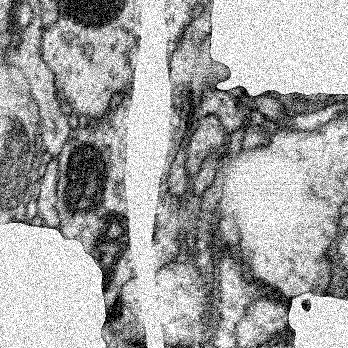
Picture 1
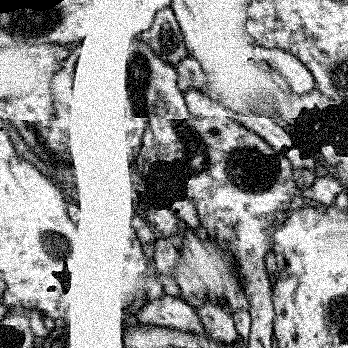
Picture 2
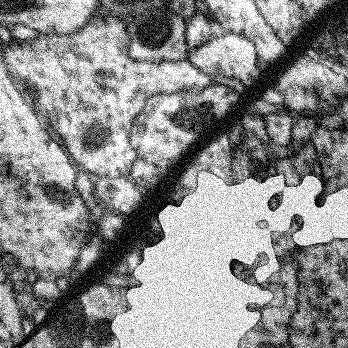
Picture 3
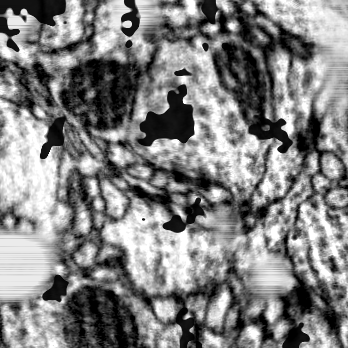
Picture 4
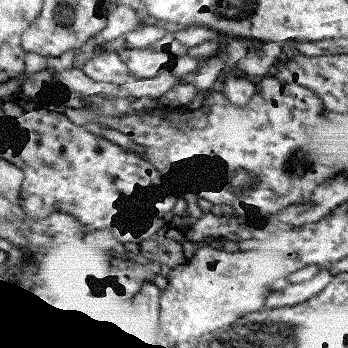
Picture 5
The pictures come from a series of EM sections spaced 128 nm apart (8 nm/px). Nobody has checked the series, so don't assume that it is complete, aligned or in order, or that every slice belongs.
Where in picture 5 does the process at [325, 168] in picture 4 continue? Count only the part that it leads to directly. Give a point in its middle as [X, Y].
[207, 226]

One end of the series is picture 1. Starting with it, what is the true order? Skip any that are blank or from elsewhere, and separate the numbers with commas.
1, 2, 5, 3, 4

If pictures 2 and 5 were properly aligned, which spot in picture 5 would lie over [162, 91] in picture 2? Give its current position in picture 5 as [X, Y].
[343, 166]

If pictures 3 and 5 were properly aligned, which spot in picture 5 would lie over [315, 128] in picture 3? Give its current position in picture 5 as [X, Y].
[174, 270]

